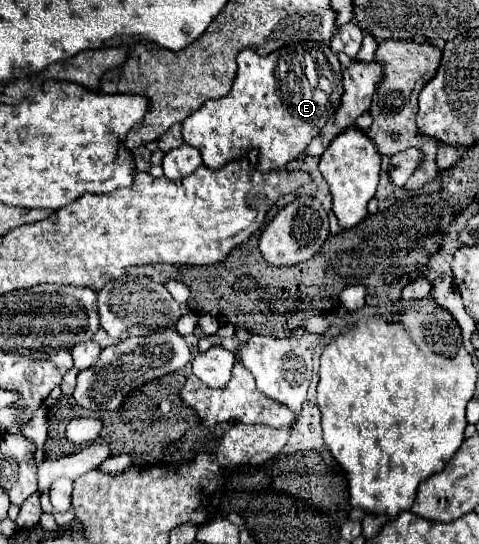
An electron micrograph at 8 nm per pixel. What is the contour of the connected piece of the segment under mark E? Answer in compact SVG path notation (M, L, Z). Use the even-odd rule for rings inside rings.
M297 43L281 47L271 55L257 55L253 49L245 49L237 55L237 77L233 89L223 99L205 101L193 115L183 121L183 139L201 151L203 163L209 169L221 169L233 159L241 159L243 151L259 151L256 168L261 172L285 169L287 163L295 161L311 143L311 139L321 133L325 123L333 117L343 95L341 65L337 55L325 43Z

